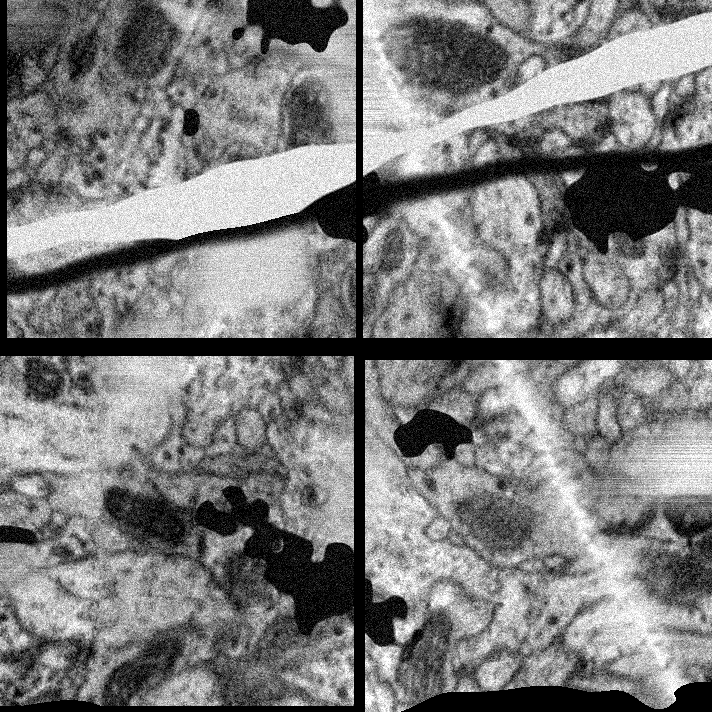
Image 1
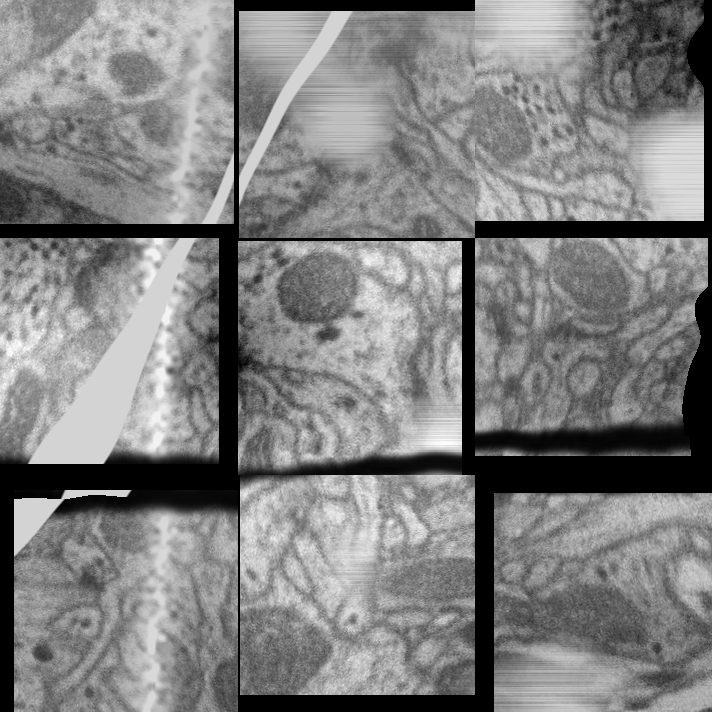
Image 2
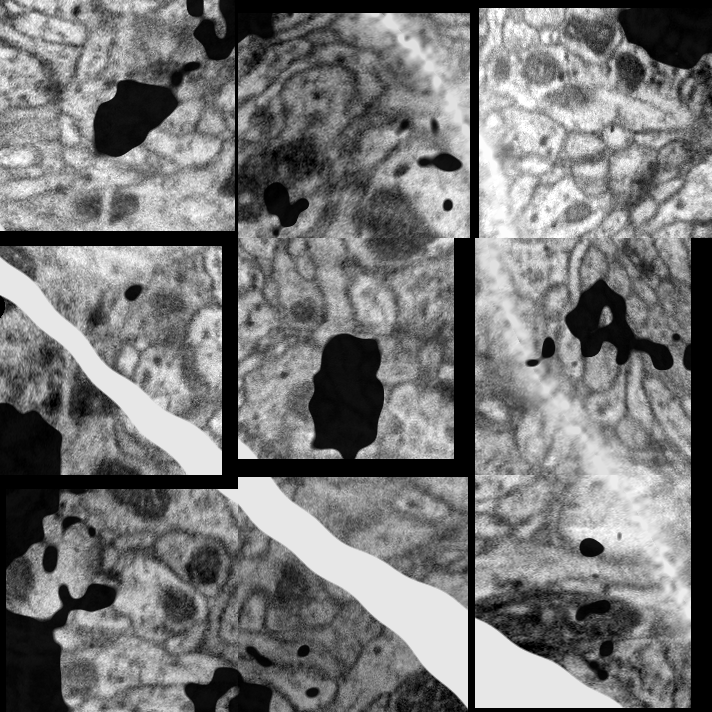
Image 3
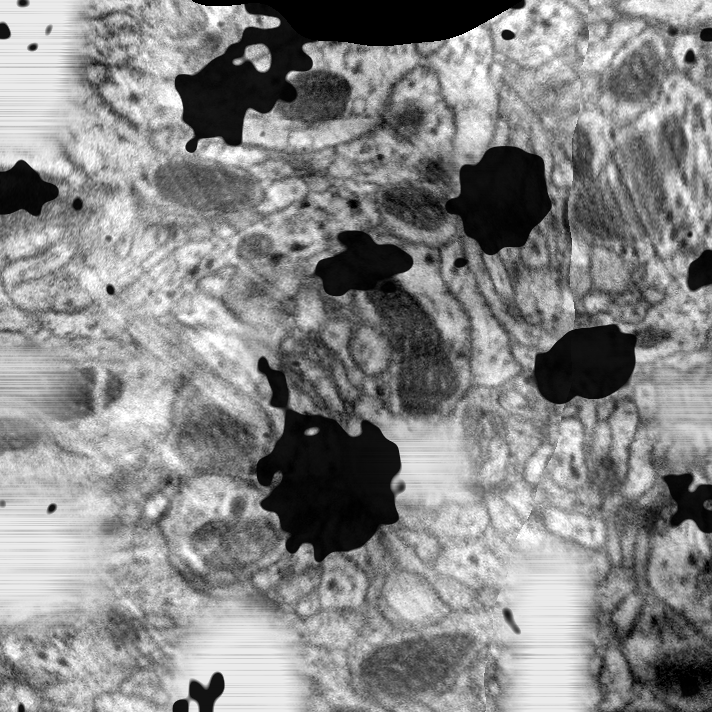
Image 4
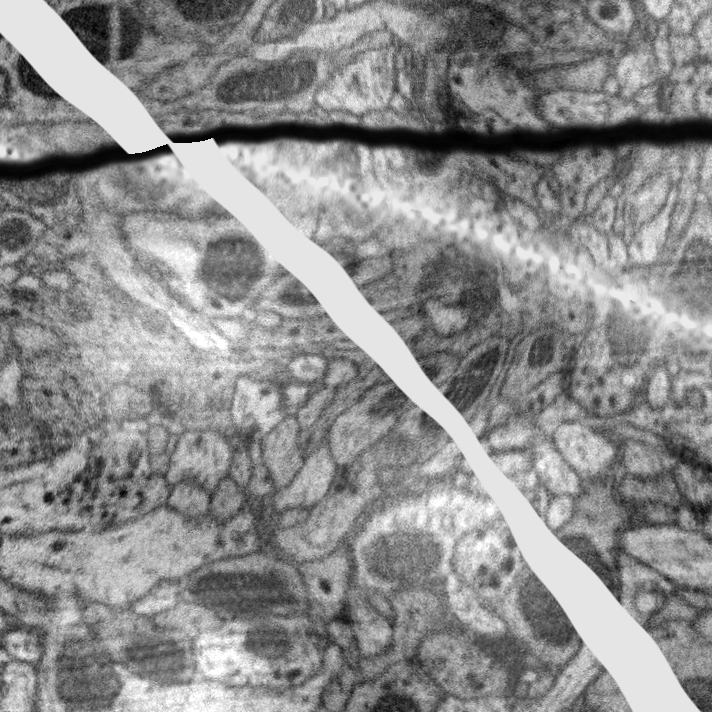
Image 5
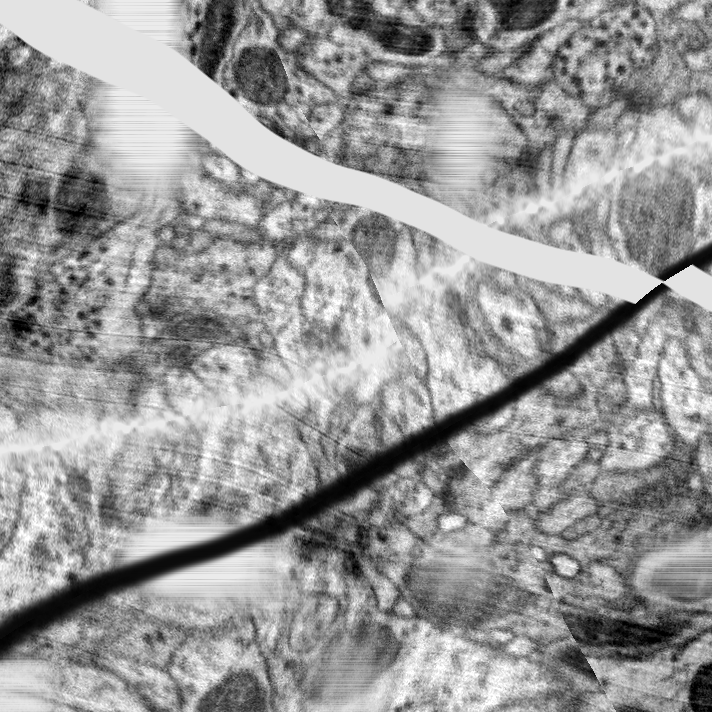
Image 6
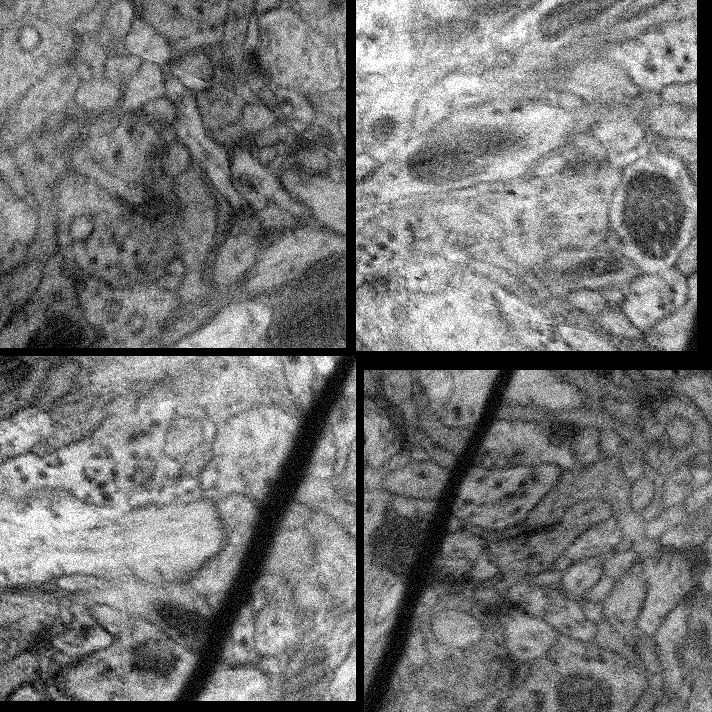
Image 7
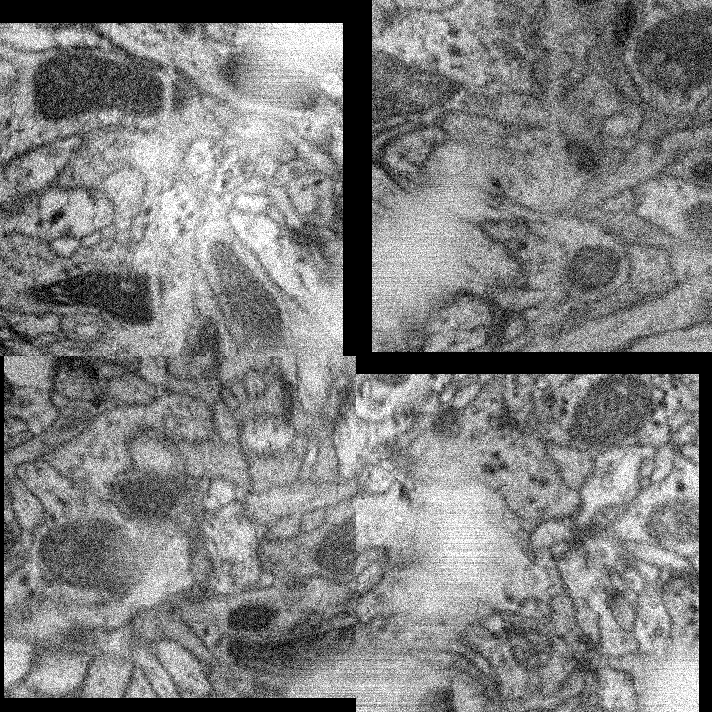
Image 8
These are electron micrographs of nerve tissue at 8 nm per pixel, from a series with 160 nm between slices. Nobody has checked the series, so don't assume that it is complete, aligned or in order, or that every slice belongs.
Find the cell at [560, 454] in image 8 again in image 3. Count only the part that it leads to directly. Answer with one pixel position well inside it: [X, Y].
[583, 146]

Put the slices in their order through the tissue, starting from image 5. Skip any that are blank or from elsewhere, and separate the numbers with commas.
5, 7, 1, 6, 2, 8, 4, 3

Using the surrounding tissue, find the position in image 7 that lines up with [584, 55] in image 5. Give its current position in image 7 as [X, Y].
[552, 383]

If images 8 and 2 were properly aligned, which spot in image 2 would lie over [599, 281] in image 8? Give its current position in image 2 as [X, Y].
[78, 708]

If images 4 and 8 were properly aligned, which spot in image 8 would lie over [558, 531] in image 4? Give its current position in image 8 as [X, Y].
[268, 428]

